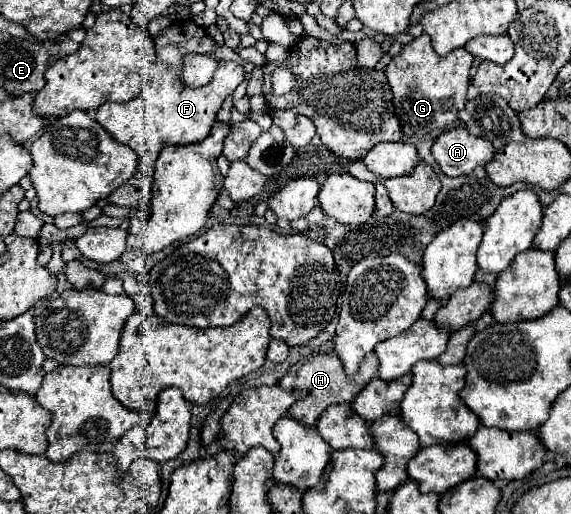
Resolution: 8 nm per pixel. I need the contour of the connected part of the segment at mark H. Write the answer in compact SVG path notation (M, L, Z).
M369 352L359 368L359 372L349 378L341 366L341 360L337 358L337 354L317 354L315 358L311 358L309 362L305 362L297 374L297 384L295 384L295 390L299 390L299 398L297 402L291 406L289 410L289 416L299 420L301 424L305 426L313 426L319 416L331 406L331 404L345 404L345 402L351 402L359 390L363 386L367 386L367 382L371 378L377 376L377 370L379 370L379 360L377 360L377 354L375 352Z

